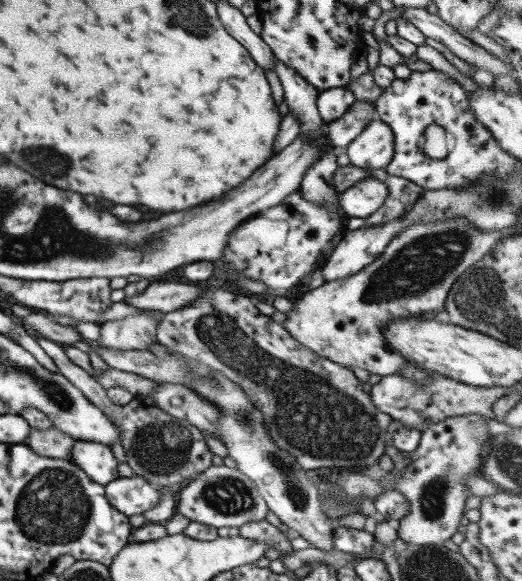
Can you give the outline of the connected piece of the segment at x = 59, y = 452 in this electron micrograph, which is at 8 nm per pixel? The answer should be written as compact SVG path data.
M52 426L50 429L31 427L26 444L40 456L69 459L76 439Z

